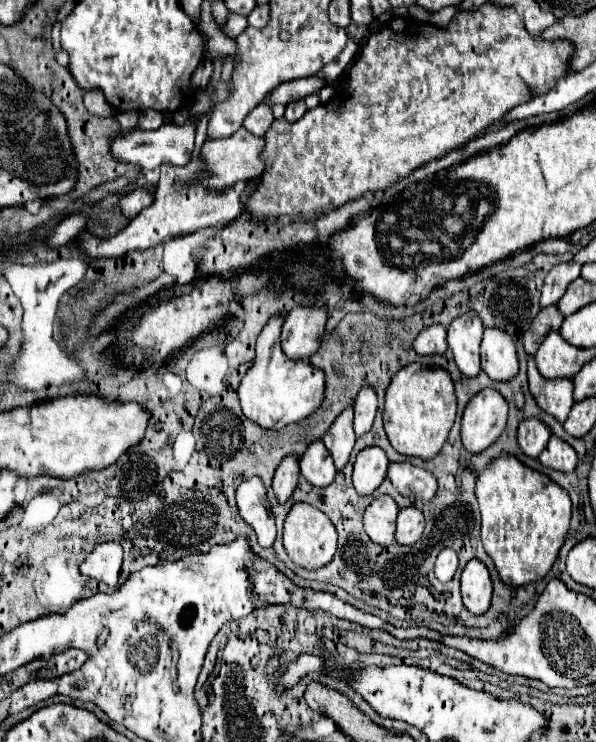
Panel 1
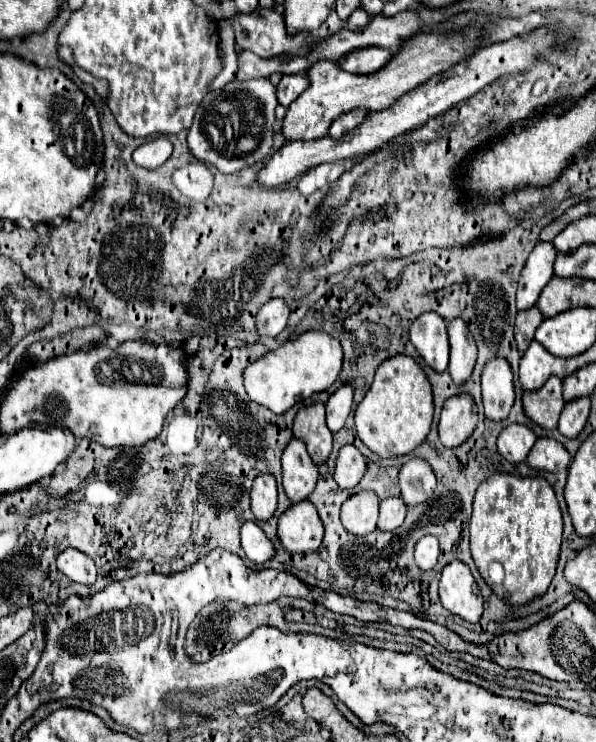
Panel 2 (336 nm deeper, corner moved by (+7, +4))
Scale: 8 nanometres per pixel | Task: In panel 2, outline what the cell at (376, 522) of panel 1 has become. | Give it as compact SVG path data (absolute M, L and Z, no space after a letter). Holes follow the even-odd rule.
M373 491L351 495L341 507L341 523L353 535L371 533L379 517L379 499Z

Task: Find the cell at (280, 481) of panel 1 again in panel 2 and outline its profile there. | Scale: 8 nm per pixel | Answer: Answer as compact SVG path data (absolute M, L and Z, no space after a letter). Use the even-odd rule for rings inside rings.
M263 473L255 477L251 489L251 511L257 521L267 521L277 509L277 483L275 477Z

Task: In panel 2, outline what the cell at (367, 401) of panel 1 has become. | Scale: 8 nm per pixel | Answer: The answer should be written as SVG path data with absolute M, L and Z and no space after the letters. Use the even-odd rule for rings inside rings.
M341 385L331 397L329 397L329 409L327 409L327 427L331 433L337 433L343 425L345 419L351 413L351 403L353 403L353 387L351 385Z

